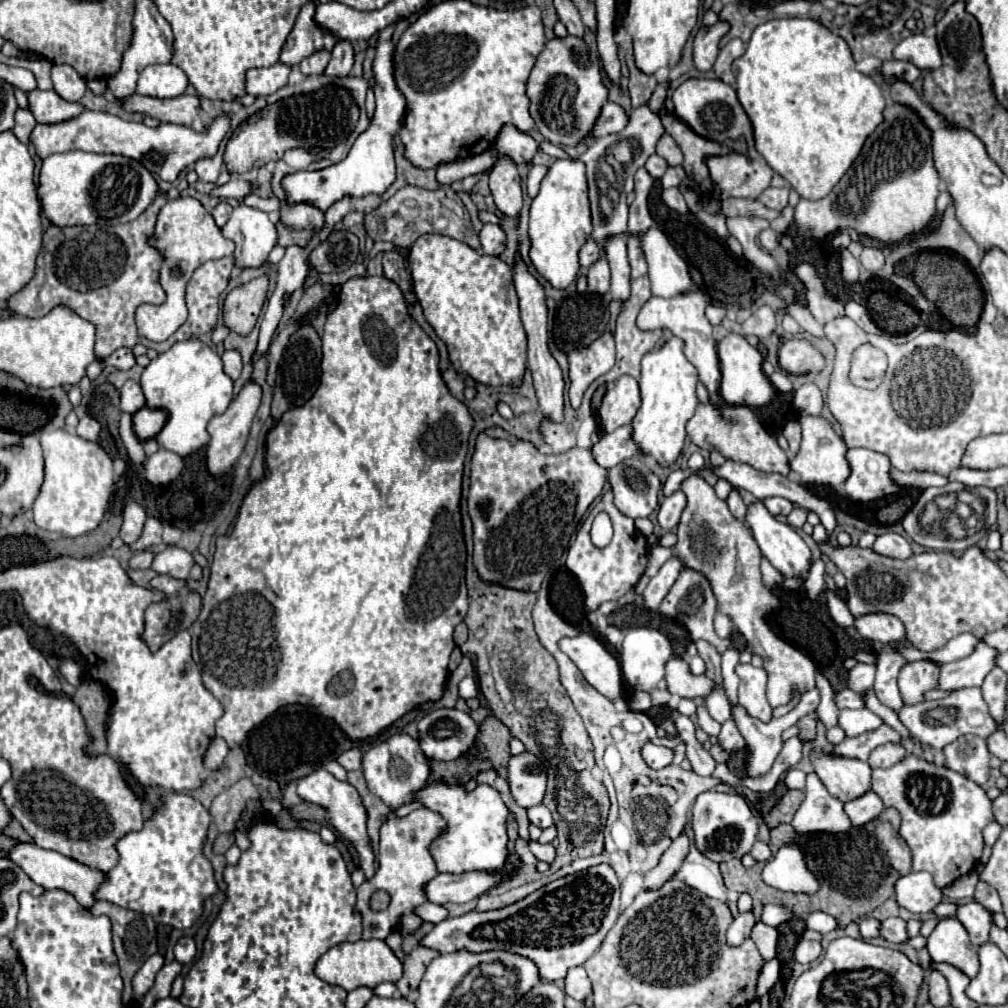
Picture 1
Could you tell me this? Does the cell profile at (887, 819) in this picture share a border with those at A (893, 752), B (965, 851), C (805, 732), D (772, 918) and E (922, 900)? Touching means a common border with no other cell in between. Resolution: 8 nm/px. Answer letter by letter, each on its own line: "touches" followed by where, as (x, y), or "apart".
A: apart
B: touches (900, 834)
C: apart
D: touches (779, 905)
E: touches (897, 880)

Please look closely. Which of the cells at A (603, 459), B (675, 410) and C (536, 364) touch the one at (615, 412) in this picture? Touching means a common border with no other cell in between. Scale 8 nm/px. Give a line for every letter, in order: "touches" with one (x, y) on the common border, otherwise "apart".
A: touches (615, 428)
B: touches (639, 406)
C: apart

